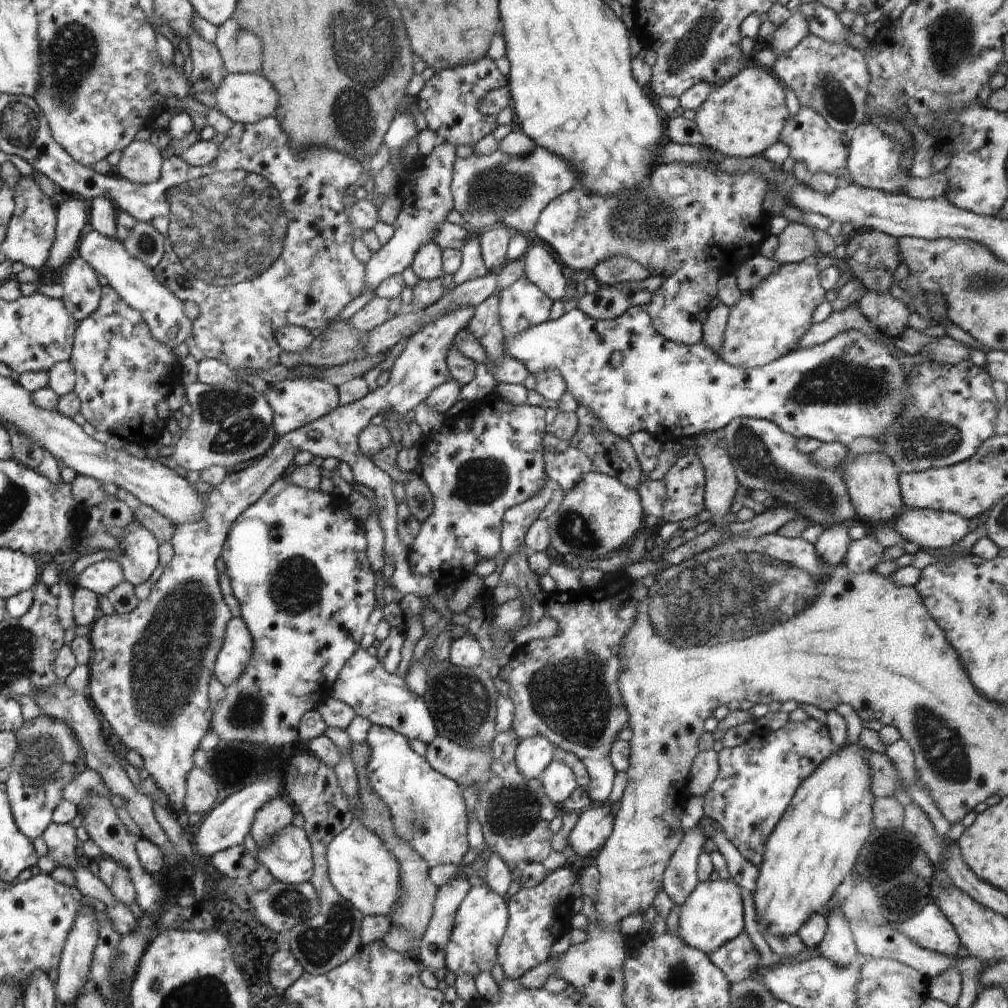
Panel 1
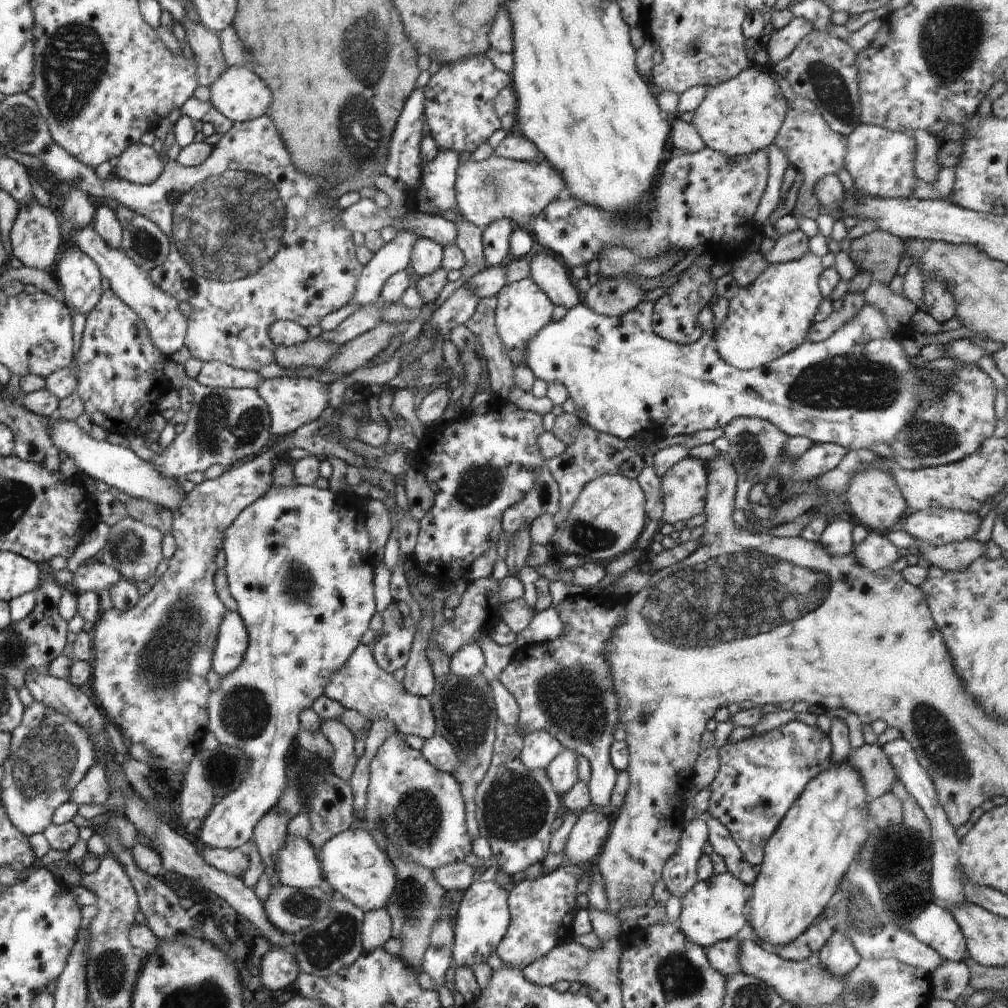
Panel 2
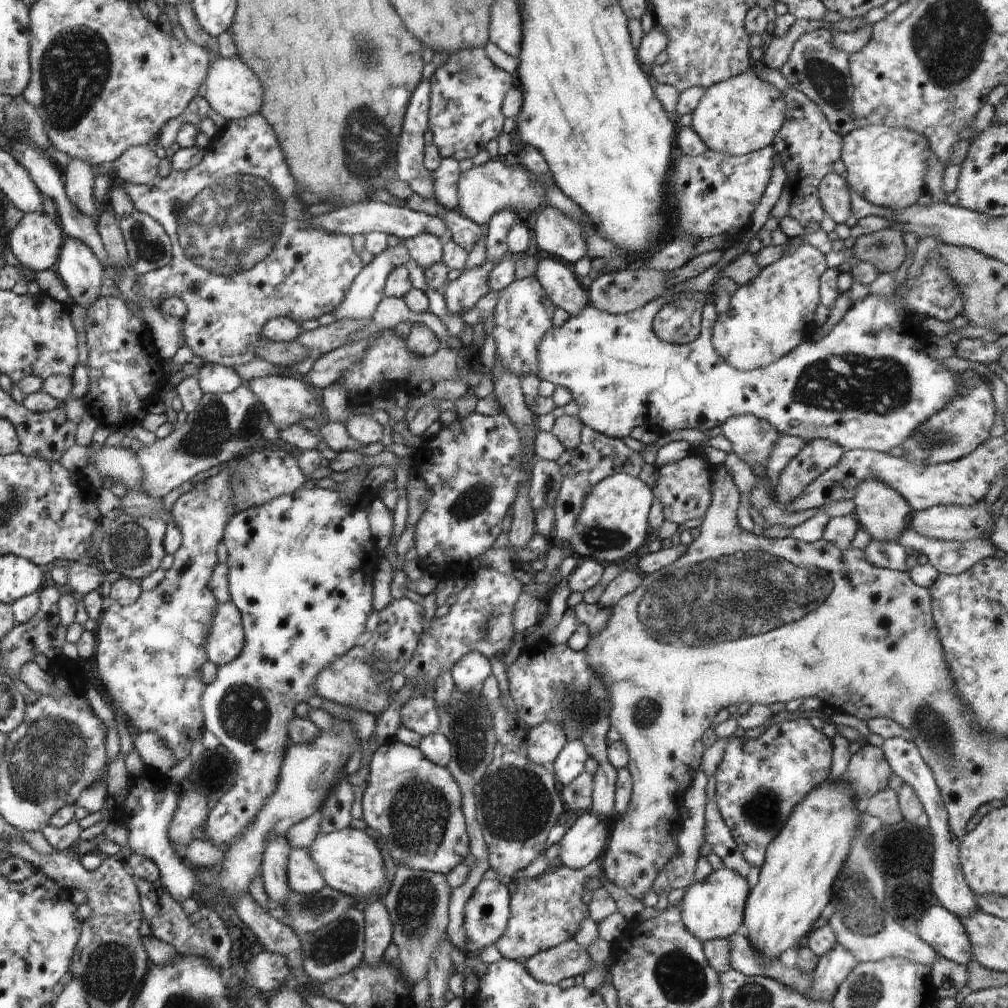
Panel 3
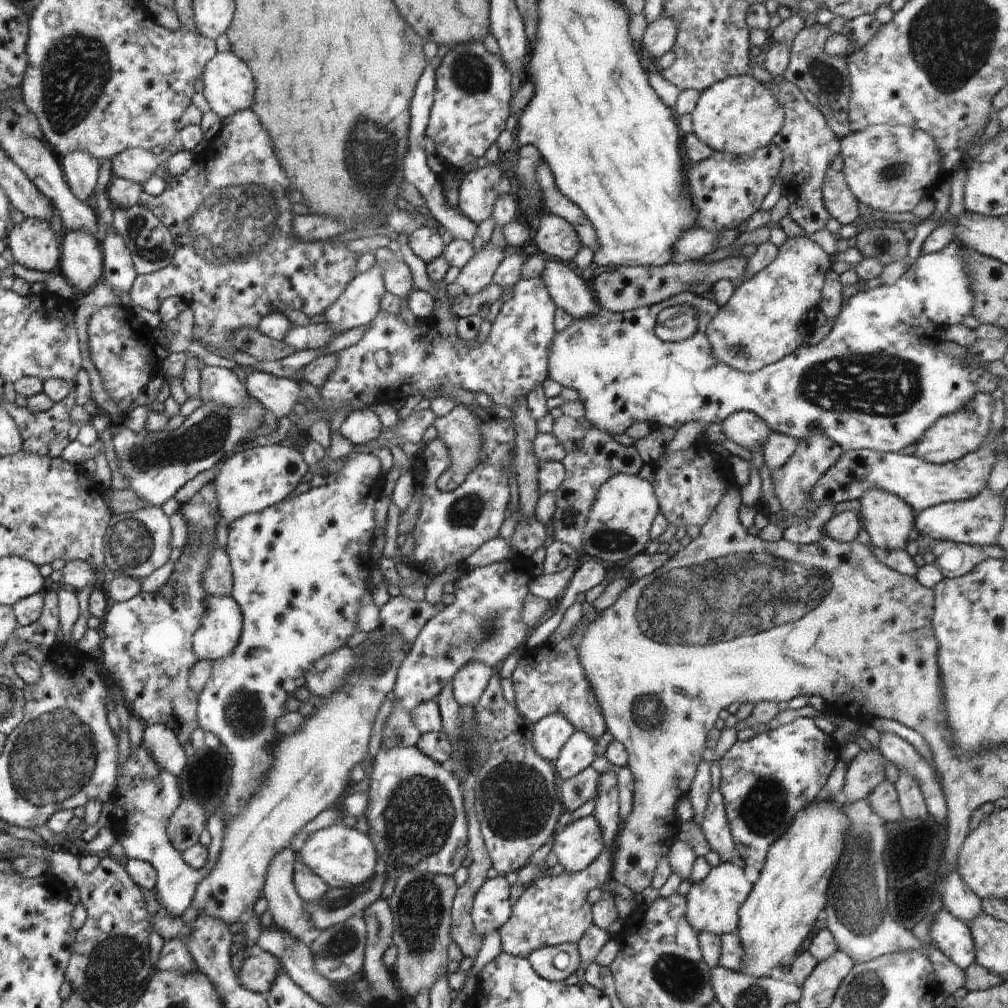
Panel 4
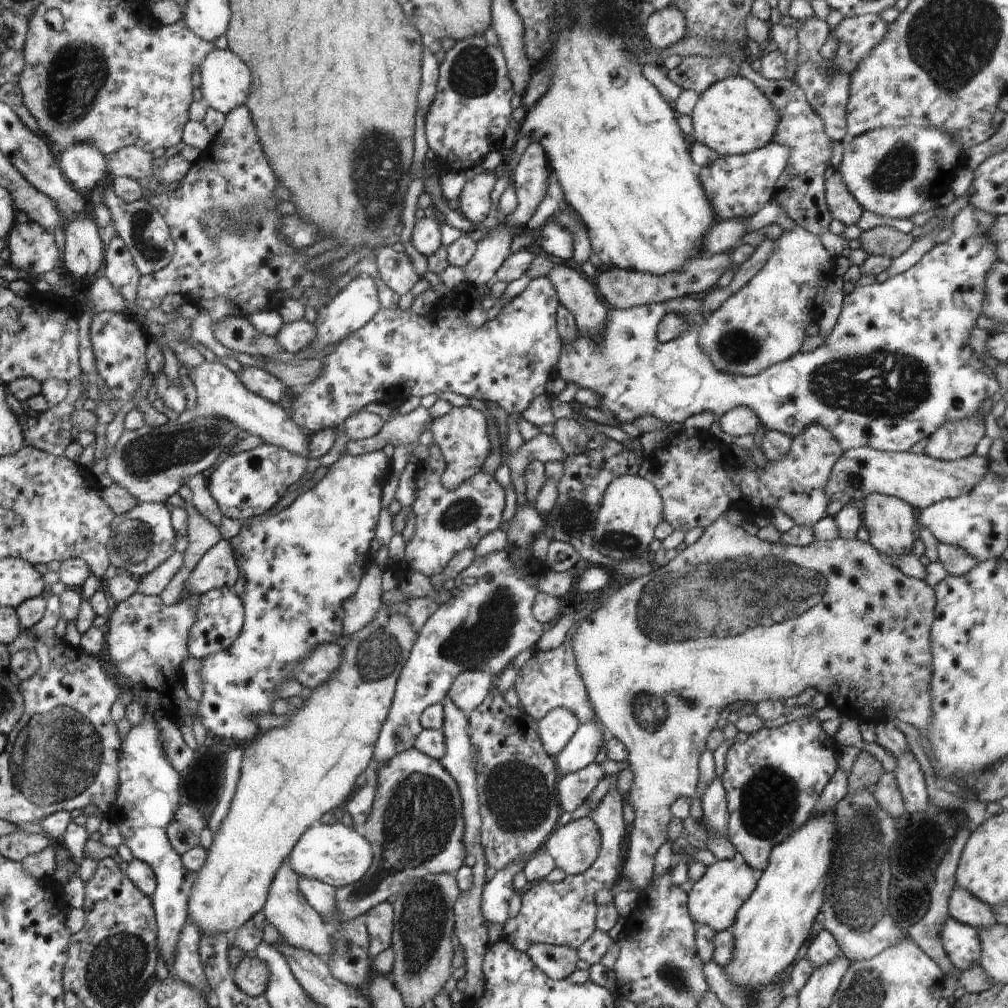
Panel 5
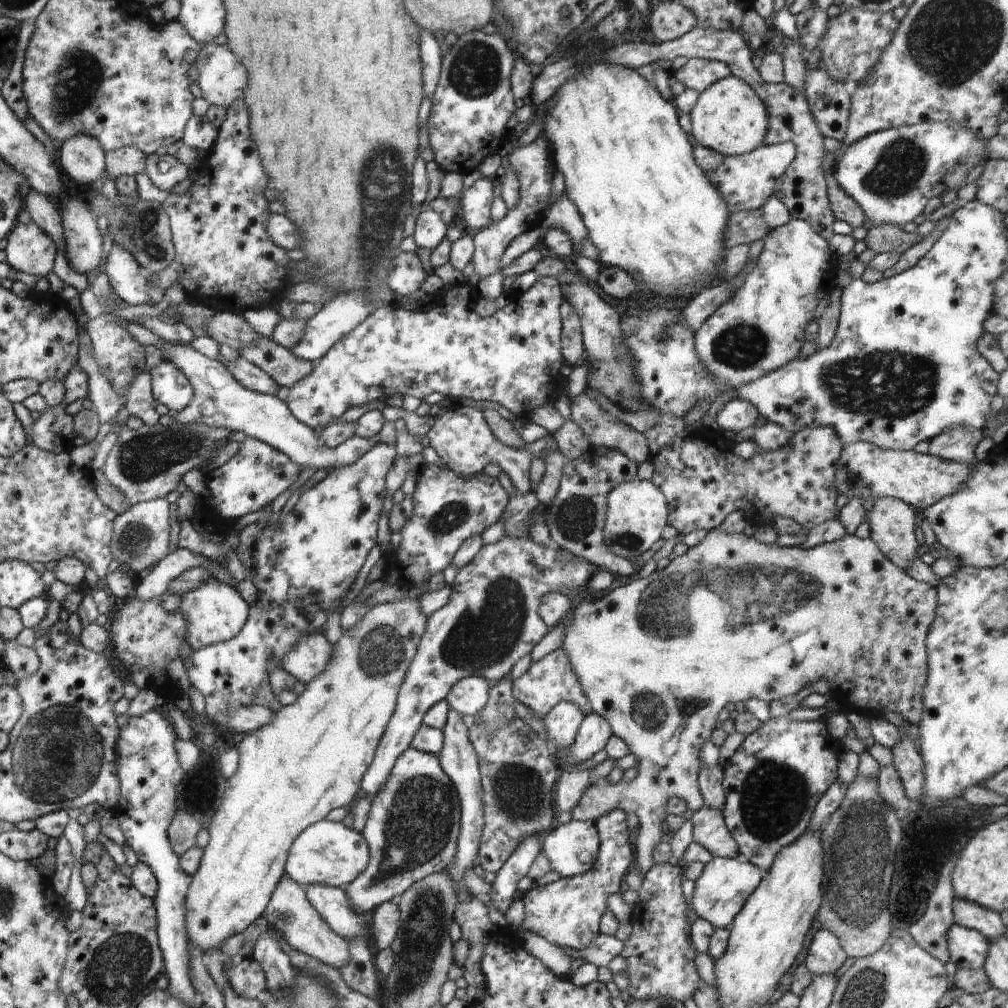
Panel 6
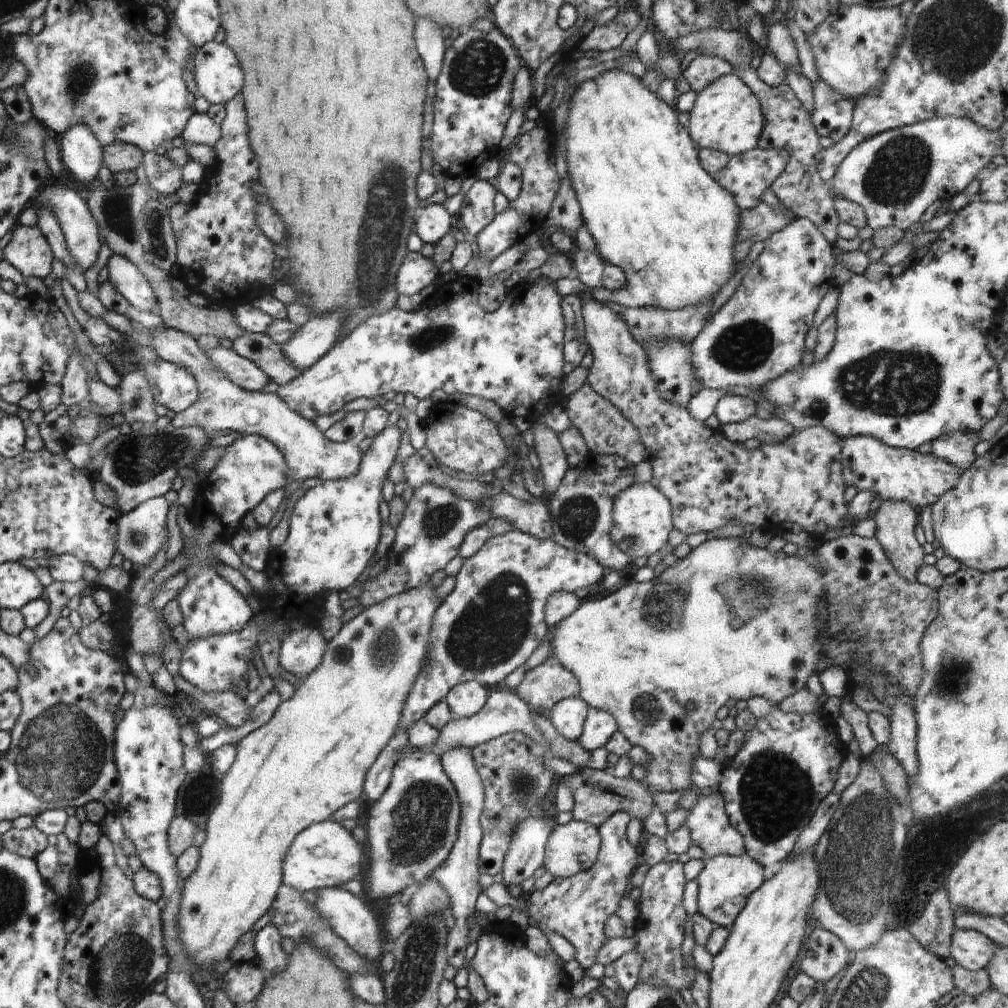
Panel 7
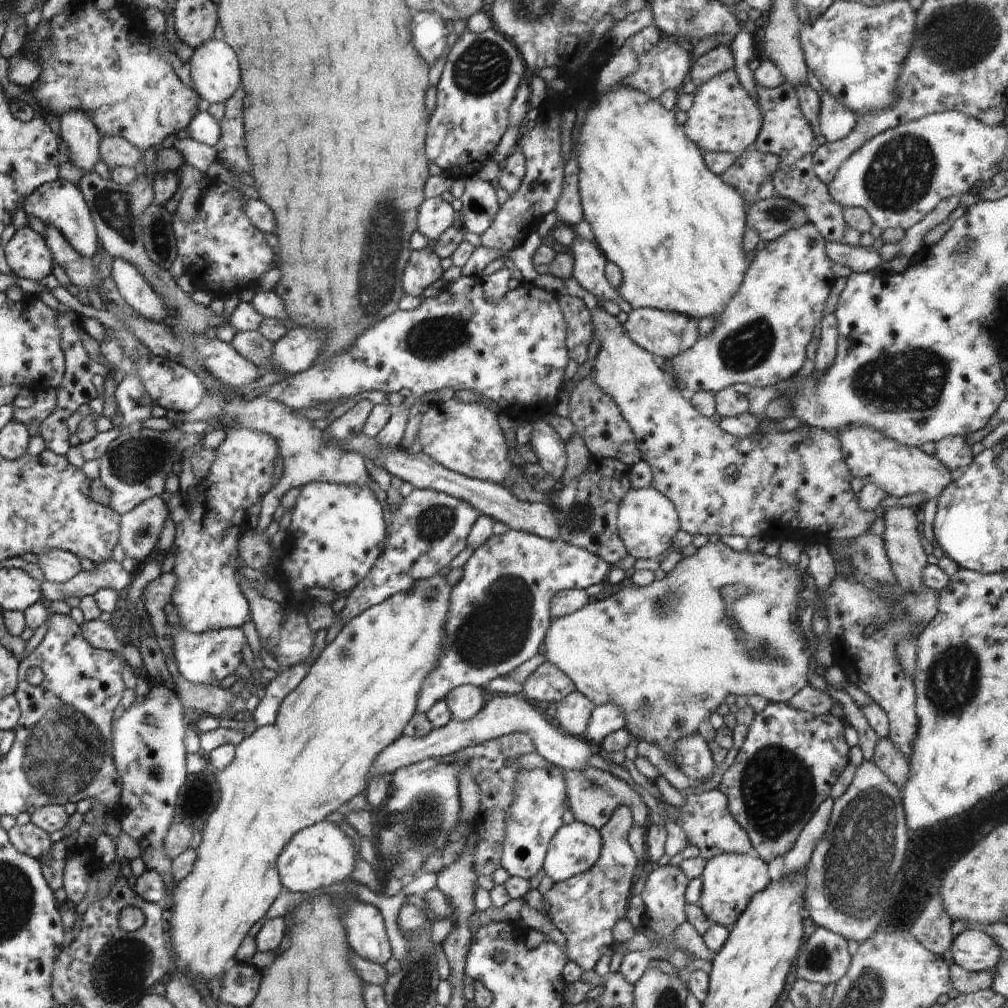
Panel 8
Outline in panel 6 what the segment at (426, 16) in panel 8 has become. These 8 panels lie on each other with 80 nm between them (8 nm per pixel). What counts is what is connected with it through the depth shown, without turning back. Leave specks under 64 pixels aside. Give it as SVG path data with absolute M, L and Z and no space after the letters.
M421 31L420 51L421 63L424 65L425 95L426 98L432 98L439 81L443 57L440 54L440 45L438 45L434 34Z

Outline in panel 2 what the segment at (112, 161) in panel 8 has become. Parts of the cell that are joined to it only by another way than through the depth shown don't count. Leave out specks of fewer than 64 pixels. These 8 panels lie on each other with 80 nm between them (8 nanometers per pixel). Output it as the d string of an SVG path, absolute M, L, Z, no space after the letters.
M138 141L126 147L118 158L116 172L122 179L139 185L154 182L163 171L163 162L160 154L152 145L145 145Z

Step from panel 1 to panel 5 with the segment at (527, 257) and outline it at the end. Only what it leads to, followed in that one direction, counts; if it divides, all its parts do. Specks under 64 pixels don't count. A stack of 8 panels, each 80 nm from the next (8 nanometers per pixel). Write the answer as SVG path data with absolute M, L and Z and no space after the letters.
M564 264L554 265L548 277L559 303L574 316L579 332L597 335L605 327L610 309L602 304L596 288L582 274Z

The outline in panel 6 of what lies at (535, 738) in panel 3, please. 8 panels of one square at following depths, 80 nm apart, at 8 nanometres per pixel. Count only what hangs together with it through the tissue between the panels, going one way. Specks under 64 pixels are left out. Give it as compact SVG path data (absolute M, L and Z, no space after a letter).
M566 701L555 704L542 720L547 739L556 749L564 750L574 742L583 718L575 704Z

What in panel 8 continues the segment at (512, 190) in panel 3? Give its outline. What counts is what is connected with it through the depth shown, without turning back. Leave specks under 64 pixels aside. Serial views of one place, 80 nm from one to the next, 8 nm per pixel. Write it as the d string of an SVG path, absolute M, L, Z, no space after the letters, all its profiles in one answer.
M477 175L465 180L465 189L460 197L462 208L461 229L474 232L474 234L484 234L500 205L496 198L496 189L488 181L483 181Z

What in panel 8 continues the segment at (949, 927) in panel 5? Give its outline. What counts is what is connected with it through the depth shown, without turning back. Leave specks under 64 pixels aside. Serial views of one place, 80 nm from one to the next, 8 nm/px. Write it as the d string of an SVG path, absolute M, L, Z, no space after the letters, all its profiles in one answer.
M970 927L953 938L950 954L966 971L983 972L994 969L1004 952L986 932Z

